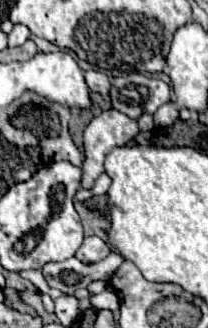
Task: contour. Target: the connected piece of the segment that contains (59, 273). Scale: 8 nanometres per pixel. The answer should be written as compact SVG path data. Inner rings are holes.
M111 252L109 258L101 260L99 264L83 264L77 258L63 260L63 262L49 262L41 268L47 284L51 288L59 288L67 294L73 294L77 288L85 288L91 280L109 280L109 274L121 266L123 258L117 252Z

